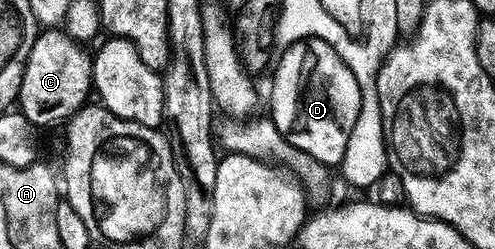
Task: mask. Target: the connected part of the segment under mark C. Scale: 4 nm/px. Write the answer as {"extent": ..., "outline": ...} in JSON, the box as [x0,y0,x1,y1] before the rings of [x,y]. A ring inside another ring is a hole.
{"extent":[16,28,92,128],"outline":[[[46,28],[39,33],[32,44],[32,52],[28,52],[26,67],[23,69],[23,80],[16,106],[24,116],[37,128],[50,126],[53,122],[65,123],[74,117],[83,106],[87,105],[89,94],[92,94],[92,58],[82,51],[83,43],[68,35],[62,28]]]}

